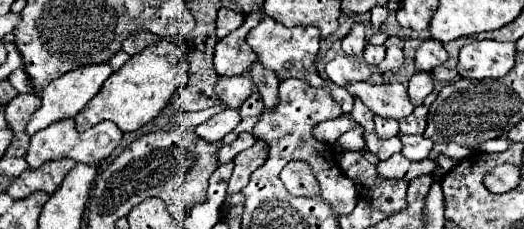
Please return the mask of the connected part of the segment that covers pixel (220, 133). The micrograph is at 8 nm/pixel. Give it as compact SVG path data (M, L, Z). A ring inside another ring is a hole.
M224 109L216 115L212 115L206 123L198 125L194 129L194 133L204 139L206 143L216 143L220 141L226 133L230 133L236 125L240 123L240 117L238 117L238 111L236 109Z

